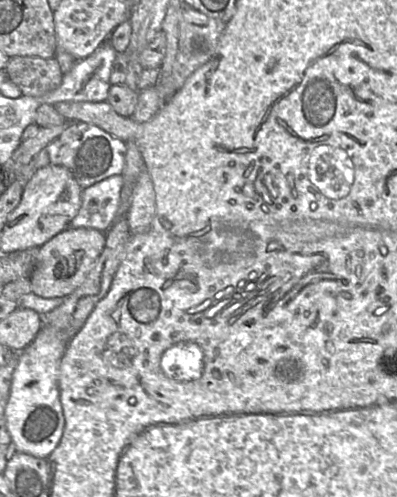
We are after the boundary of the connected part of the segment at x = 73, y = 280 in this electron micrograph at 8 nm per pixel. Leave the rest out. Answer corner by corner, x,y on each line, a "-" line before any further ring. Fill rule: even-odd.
67,227
38,251
34,268
30,275
31,292
42,298
65,297
75,291
85,280
106,242
105,232
92,228

